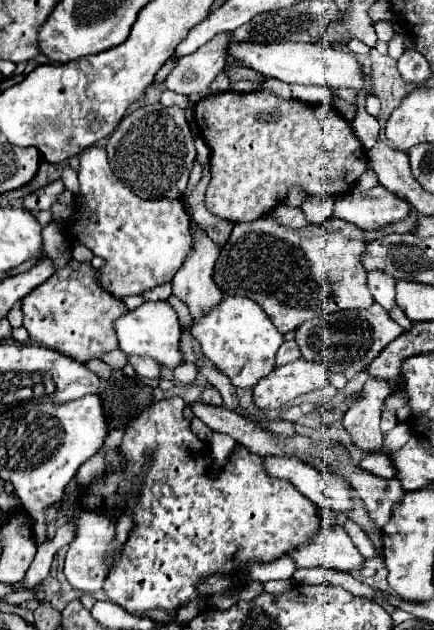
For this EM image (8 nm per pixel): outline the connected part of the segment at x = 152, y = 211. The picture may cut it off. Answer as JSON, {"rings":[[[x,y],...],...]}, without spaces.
{"rings":[[[91,146],[81,154],[79,196],[83,202],[65,226],[65,248],[71,252],[77,244],[83,244],[105,260],[101,286],[109,294],[115,298],[141,294],[175,276],[191,248],[190,217],[181,200],[141,200],[135,196],[111,172],[107,152],[101,146]]]}

